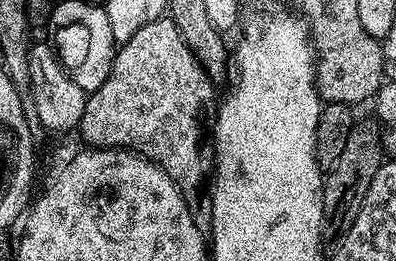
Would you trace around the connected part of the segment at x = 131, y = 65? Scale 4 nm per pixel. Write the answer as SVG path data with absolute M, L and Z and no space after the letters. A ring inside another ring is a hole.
M163 16L152 20L152 24L144 24L144 28L140 28L140 32L136 32L136 36L132 36L127 42L121 43L121 45L117 47L108 80L104 80L104 84L100 84L100 88L93 90L89 97L87 97L84 116L79 120L76 127L77 133L82 133L82 138L86 141L83 143L85 143L87 147L133 150L135 154L143 154L143 156L150 159L150 161L158 163L162 171L165 172L169 178L174 179L174 181L178 183L182 195L186 198L186 202L190 206L190 211L196 220L196 224L204 232L209 231L210 217L212 216L212 208L210 207L210 199L208 197L208 179L212 174L212 146L208 141L206 109L208 109L210 105L211 109L216 102L213 85L215 86L215 83L212 81L210 75L206 73L206 69L203 68L202 63L198 61L198 57L192 52L192 48L188 48L184 36L180 36L180 32L176 28L174 21L168 16Z

